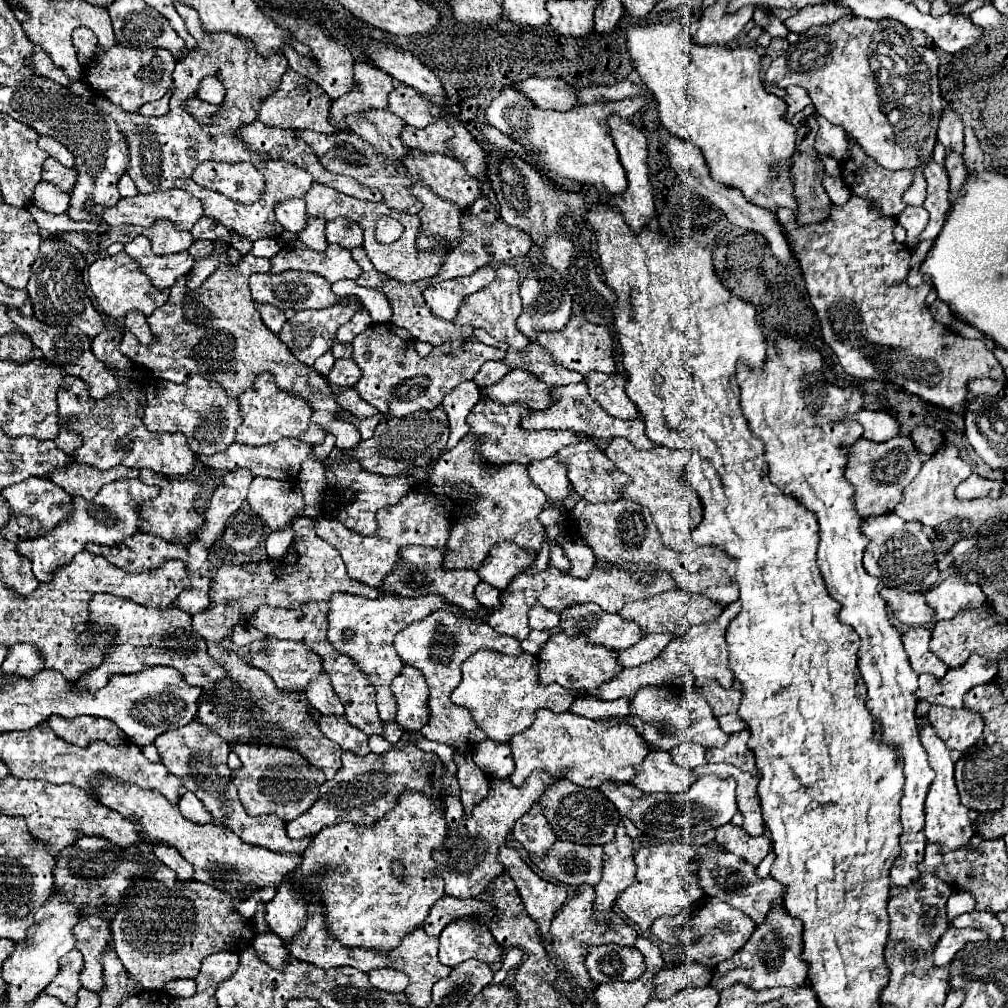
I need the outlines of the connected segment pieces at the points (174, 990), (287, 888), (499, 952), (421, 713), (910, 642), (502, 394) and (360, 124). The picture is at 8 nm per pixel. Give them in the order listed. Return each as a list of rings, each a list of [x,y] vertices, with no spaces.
[[[175,979],[165,985],[165,991],[173,997],[189,997],[195,993],[195,981],[193,979]]]
[[[285,881],[273,901],[267,905],[267,925],[269,929],[285,941],[291,941],[293,935],[305,925],[307,905],[295,897],[291,881]]]
[[[475,919],[449,923],[439,939],[439,961],[443,965],[455,967],[467,959],[477,959],[489,965],[503,961],[503,947],[493,939],[487,925],[479,925]]]
[[[403,665],[401,673],[393,679],[391,691],[397,699],[397,723],[407,731],[421,731],[429,721],[427,697],[429,689],[425,677],[413,665]]]
[[[911,627],[907,633],[903,633],[903,647],[909,657],[909,663],[915,673],[931,673],[935,677],[943,677],[947,673],[945,663],[937,659],[937,655],[929,649],[931,631],[923,627]]]
[[[513,369],[509,375],[505,375],[499,383],[495,383],[493,387],[487,387],[481,391],[483,397],[499,401],[503,405],[507,403],[515,403],[515,401],[527,401],[529,407],[533,409],[545,409],[549,407],[553,401],[545,399],[543,391],[551,391],[553,387],[541,387],[541,379],[537,379],[531,371],[527,369]]]
[[[365,109],[357,115],[347,115],[345,121],[353,133],[361,135],[367,143],[373,145],[379,155],[387,159],[401,159],[411,151],[399,139],[405,123],[389,111]]]

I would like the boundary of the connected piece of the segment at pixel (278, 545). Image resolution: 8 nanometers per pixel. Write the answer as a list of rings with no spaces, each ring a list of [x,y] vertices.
[[[291,523],[289,527],[285,527],[285,531],[275,531],[275,533],[269,533],[267,541],[265,541],[265,553],[267,557],[271,559],[281,559],[287,551],[287,547],[293,543],[293,529],[291,529]]]

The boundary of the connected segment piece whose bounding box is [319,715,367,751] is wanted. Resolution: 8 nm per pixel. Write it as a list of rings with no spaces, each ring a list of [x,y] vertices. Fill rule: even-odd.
[[[323,715],[319,719],[319,727],[321,733],[335,741],[343,751],[351,751],[351,747],[357,747],[357,743],[367,743],[367,735],[361,729],[351,727],[351,723],[341,717],[341,719],[333,719],[329,715]]]

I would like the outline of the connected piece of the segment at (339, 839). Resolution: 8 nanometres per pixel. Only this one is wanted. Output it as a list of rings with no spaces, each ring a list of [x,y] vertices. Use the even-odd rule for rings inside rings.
[[[405,789],[397,805],[373,827],[341,823],[321,829],[303,853],[299,871],[291,877],[309,877],[319,865],[327,865],[329,871],[319,889],[331,935],[349,947],[391,951],[409,931],[423,925],[429,907],[443,897],[443,881],[433,875],[435,861],[431,851],[443,845],[445,835],[447,825],[441,807],[425,793]],[[393,861],[405,865],[405,881],[397,881],[391,873]]]

